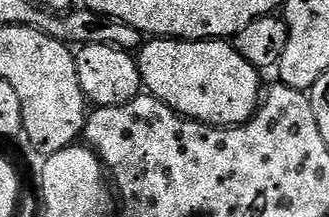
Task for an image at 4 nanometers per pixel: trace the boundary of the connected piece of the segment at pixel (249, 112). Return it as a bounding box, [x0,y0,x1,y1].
[137,37,261,128]

